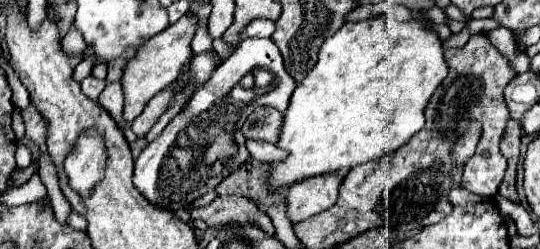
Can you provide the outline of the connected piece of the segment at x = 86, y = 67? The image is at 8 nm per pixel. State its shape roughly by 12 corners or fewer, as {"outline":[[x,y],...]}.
{"outline":[[93,57],[83,59],[73,69],[73,79],[81,83],[95,65]]}

